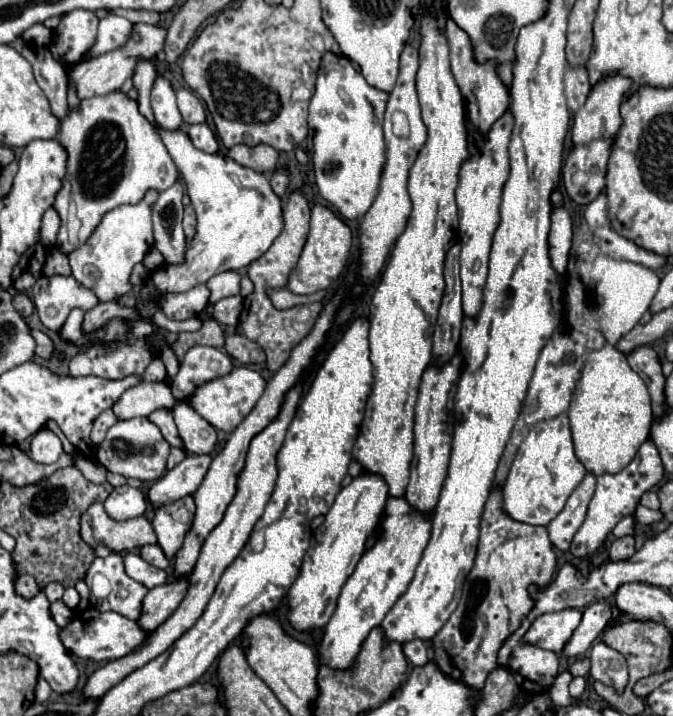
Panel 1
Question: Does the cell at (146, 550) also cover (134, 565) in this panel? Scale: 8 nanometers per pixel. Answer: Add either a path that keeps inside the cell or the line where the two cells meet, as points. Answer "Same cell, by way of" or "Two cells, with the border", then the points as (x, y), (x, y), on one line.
Two cells, with the border (137, 551), (137, 553), (145, 561), (147, 561), (147, 563), (150, 563), (151, 565), (158, 567), (159, 569), (169, 570)

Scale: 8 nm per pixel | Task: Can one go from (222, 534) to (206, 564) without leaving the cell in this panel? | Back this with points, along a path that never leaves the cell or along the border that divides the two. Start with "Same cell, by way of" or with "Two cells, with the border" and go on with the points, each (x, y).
Same cell, by way of (213, 558)

